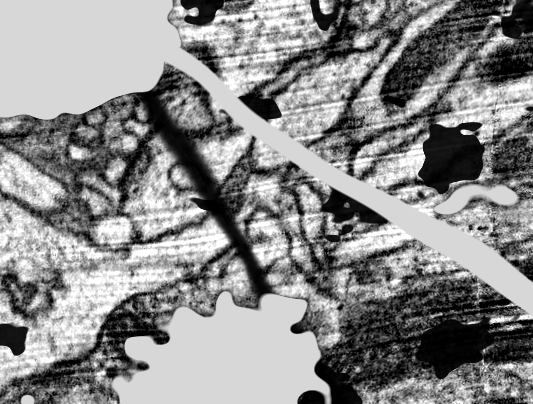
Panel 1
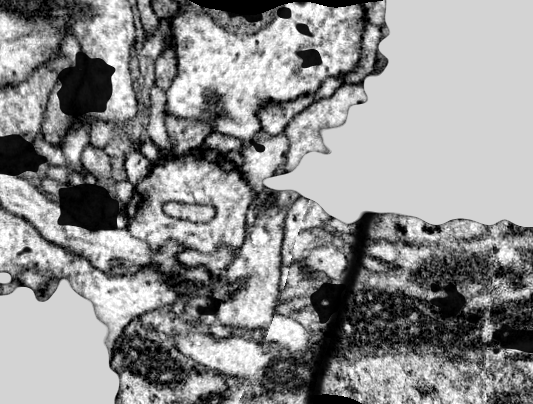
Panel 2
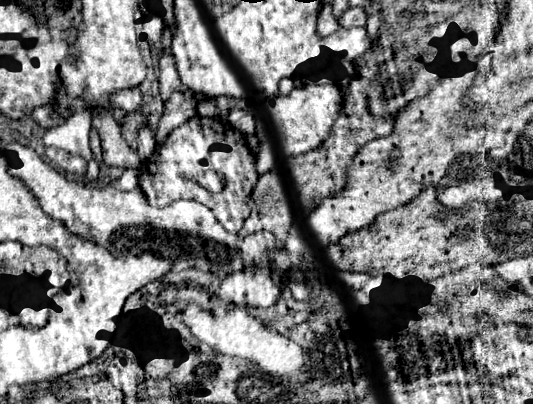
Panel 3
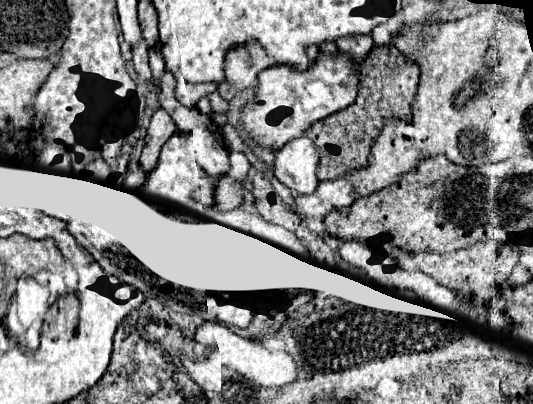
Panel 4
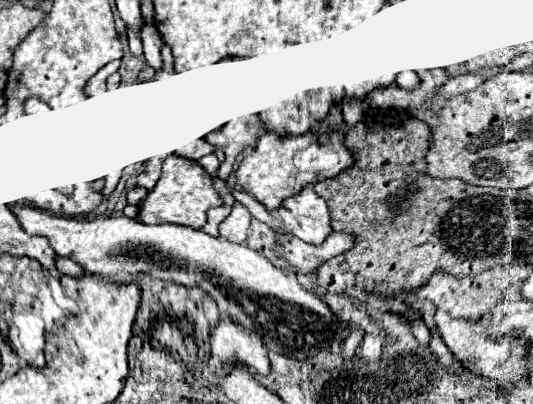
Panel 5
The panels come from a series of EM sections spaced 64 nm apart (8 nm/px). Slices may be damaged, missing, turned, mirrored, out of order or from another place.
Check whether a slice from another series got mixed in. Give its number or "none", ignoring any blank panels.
none

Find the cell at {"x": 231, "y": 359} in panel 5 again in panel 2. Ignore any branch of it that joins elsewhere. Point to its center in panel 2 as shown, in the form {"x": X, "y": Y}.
{"x": 259, "y": 258}

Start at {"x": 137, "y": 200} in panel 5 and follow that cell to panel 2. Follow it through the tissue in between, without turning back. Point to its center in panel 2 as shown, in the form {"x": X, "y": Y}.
{"x": 138, "y": 167}

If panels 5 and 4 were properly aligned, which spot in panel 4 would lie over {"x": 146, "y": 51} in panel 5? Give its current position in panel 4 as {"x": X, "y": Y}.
{"x": 152, "y": 80}

